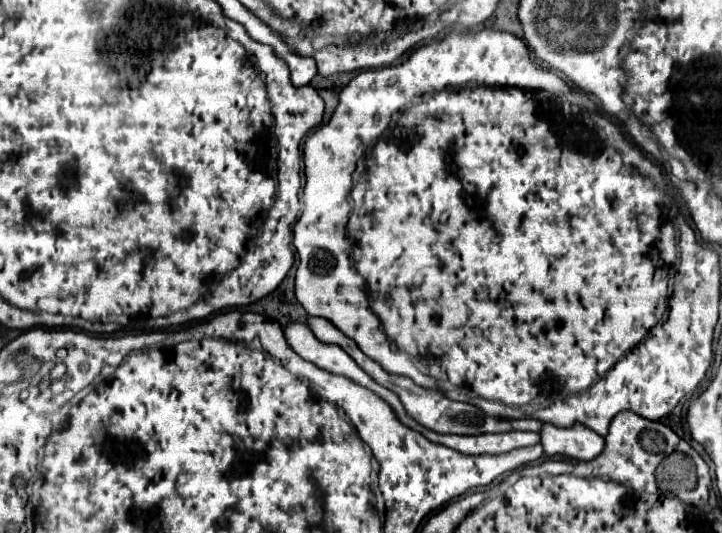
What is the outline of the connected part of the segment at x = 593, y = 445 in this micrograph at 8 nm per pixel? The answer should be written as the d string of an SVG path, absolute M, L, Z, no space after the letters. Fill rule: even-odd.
M546 423L540 431L540 437L546 455L566 455L578 461L590 461L598 457L606 445L602 435L582 423L574 423L568 429Z

